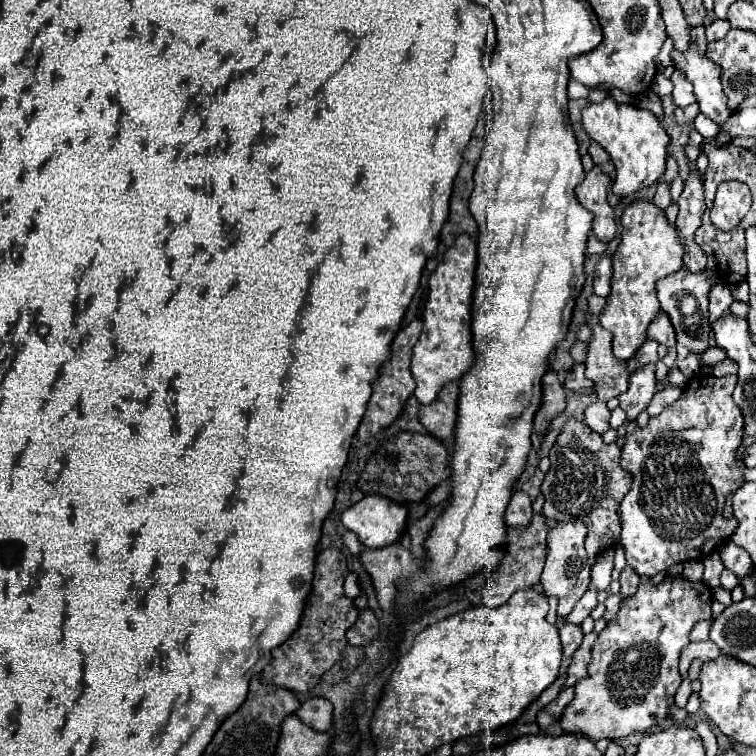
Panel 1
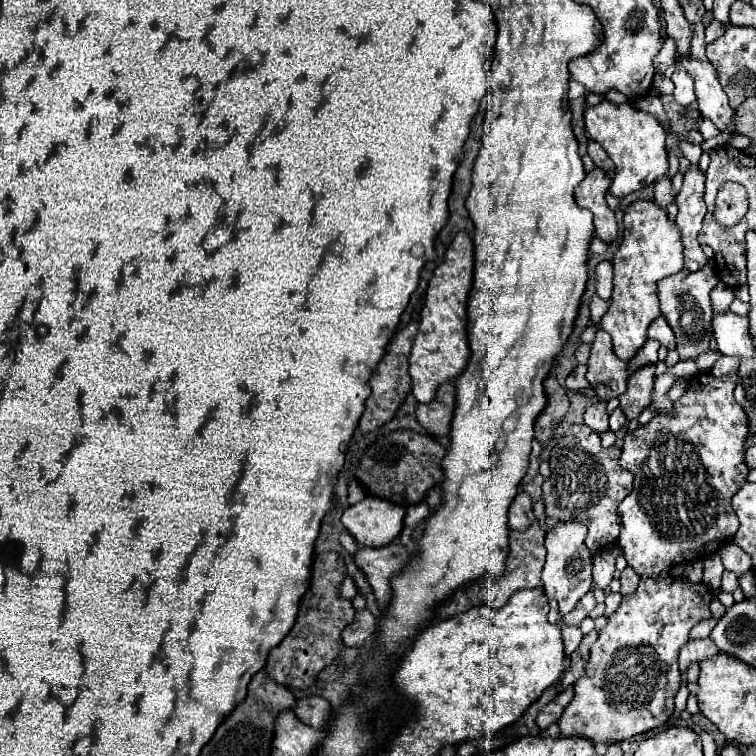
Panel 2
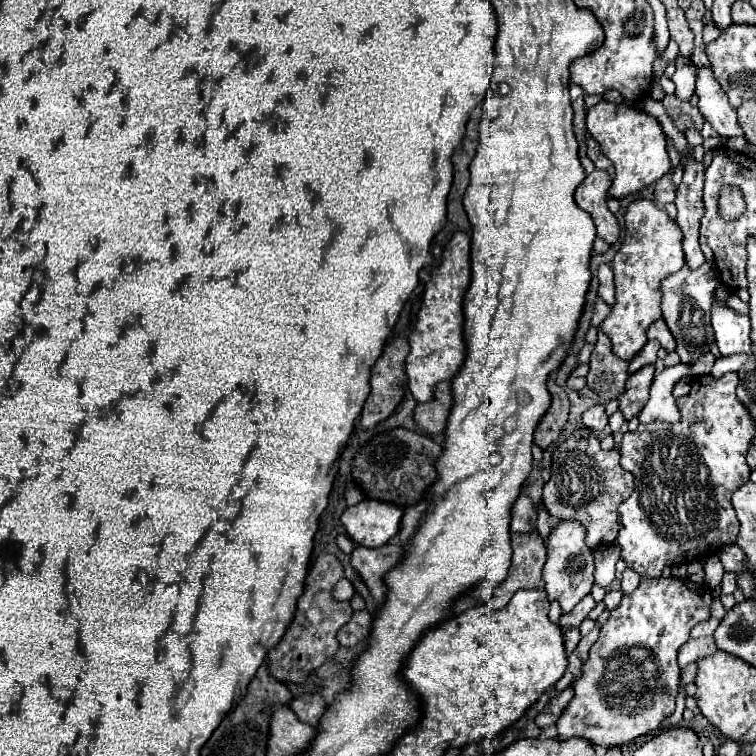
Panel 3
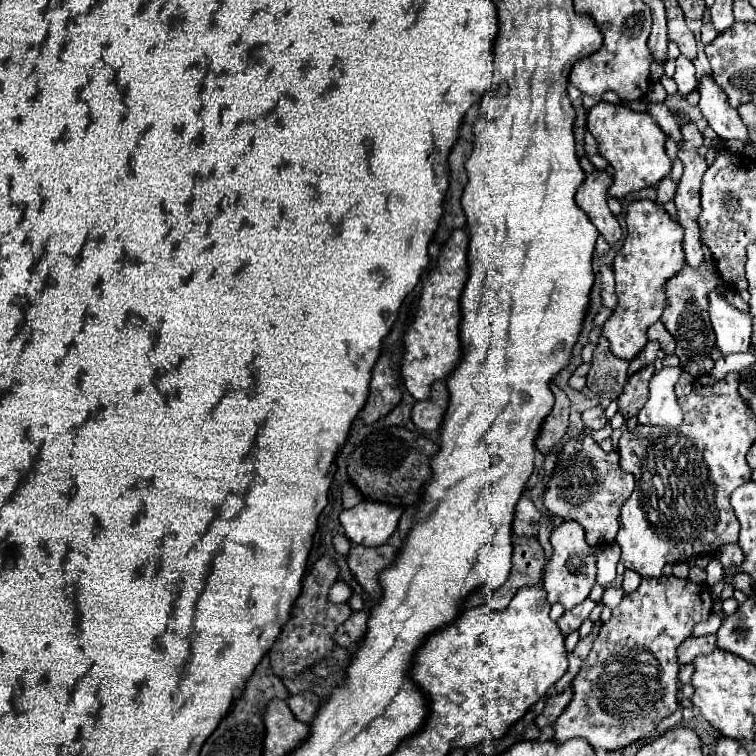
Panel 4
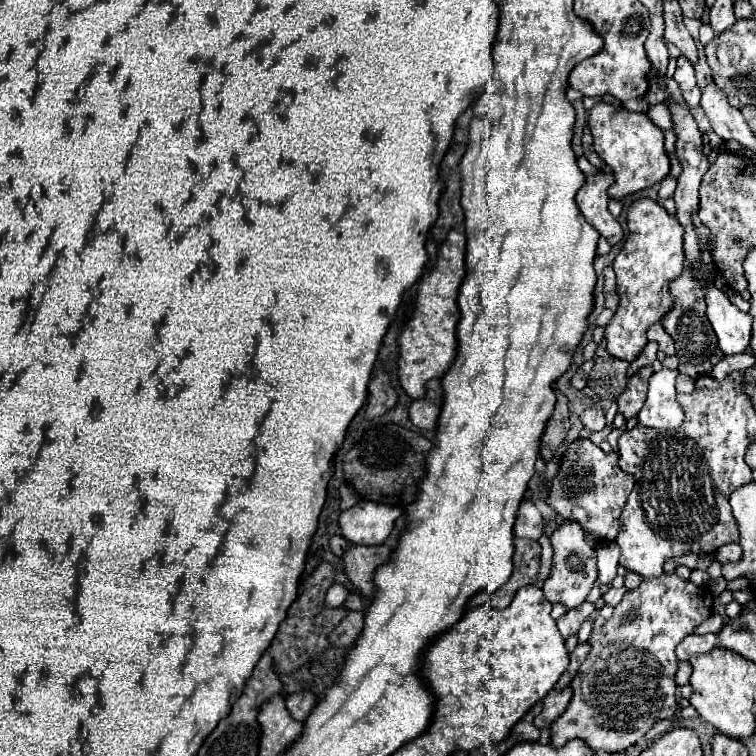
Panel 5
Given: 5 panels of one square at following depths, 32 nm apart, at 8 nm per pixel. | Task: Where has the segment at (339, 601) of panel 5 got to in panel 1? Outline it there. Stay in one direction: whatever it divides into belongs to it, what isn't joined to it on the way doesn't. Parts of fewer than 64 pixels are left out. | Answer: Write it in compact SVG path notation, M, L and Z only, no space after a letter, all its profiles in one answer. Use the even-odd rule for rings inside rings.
M348 574L346 580L344 580L344 596L348 598L356 598L360 594L360 586L358 586L358 580L356 580L356 574Z

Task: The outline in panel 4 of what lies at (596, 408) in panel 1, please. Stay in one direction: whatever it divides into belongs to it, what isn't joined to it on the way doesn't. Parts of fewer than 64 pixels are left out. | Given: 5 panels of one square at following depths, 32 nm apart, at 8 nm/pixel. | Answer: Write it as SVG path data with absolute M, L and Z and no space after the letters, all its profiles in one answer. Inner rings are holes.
M594 406L590 410L586 410L582 414L582 422L586 428L590 430L600 430L606 426L606 416L604 416L604 408L602 406Z

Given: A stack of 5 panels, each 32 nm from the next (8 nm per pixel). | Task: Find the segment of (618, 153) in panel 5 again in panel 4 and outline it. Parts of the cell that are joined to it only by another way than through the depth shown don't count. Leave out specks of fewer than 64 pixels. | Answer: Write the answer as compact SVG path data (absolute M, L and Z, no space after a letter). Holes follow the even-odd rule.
M598 102L588 112L588 130L598 142L600 156L604 156L614 168L614 184L610 186L610 196L622 198L630 192L654 186L664 176L668 176L672 162L664 150L666 136L648 114L632 112L622 104Z

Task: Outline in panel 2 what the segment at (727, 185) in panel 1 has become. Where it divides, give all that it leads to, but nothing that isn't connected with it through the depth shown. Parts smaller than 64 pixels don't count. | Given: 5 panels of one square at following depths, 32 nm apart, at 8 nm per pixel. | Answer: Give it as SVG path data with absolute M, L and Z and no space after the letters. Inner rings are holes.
M722 184L716 198L716 220L724 226L732 226L746 210L748 198L744 196L744 188L740 188L740 184Z

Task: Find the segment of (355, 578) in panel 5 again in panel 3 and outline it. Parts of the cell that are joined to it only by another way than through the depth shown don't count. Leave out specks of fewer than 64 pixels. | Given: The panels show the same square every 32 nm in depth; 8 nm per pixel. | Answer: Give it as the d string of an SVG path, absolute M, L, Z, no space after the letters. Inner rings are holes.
M384 544L380 548L356 546L352 550L350 564L360 574L362 582L368 586L376 604L382 604L386 596L386 586L382 582L382 576L400 562L402 554L404 554L404 548L394 544Z

